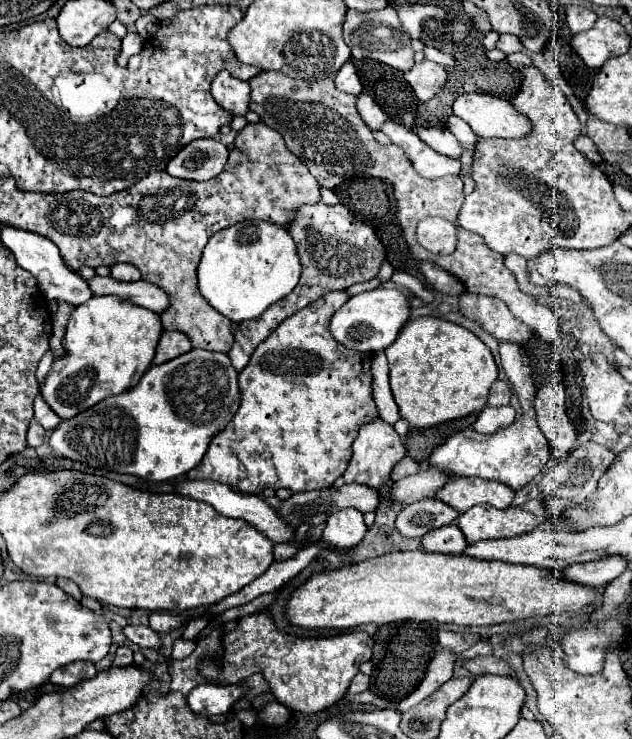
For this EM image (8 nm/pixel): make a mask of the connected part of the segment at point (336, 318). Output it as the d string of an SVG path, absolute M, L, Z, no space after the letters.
M377 287L367 293L359 293L351 297L333 317L329 323L329 331L337 343L343 343L347 349L355 349L361 353L373 353L379 349L389 347L399 329L409 319L409 301L407 297L395 287Z

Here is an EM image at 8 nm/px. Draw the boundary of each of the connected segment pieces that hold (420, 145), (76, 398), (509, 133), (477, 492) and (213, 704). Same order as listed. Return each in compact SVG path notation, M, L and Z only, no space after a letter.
M385 121L381 131L399 147L405 149L407 157L411 159L413 167L419 171L419 175L433 179L433 177L443 177L443 175L461 175L461 161L451 159L445 155L439 155L437 151L431 151L413 131L405 129L399 123Z
M91 297L87 303L79 305L73 309L67 329L65 329L65 337L63 337L63 347L65 347L65 355L57 357L51 365L51 371L47 373L43 385L39 387L41 397L45 399L45 403L59 415L61 421L71 419L73 415L97 405L99 401L125 393L127 389L133 389L139 379L143 377L143 373L151 367L151 361L155 357L155 347L157 341L163 333L161 321L157 313L151 313L149 309L131 305L131 303L123 303L115 297Z
M469 93L459 95L453 103L453 113L461 117L479 137L519 139L529 133L529 121L515 107L495 95Z
M451 477L435 497L459 513L473 505L491 505L497 509L507 509L513 501L513 489L499 481L485 481L479 477Z
M197 685L187 695L187 707L195 715L221 715L243 695L241 685Z

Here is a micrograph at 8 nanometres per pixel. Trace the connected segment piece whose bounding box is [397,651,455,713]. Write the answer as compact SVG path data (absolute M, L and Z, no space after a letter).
M437 651L427 667L425 679L421 681L417 691L413 691L403 701L397 703L397 711L405 713L413 705L417 705L423 697L429 697L435 689L439 689L447 679L453 677L453 667L455 667L455 653L453 651Z

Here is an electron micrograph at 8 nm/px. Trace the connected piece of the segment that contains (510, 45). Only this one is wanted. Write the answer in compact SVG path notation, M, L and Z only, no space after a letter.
M501 35L497 41L497 49L501 49L503 53L517 53L523 51L523 45L515 35Z

